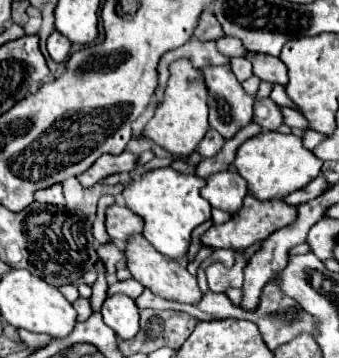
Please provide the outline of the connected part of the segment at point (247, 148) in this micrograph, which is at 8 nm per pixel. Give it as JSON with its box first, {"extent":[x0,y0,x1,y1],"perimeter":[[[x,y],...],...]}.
{"extent":[234,132,322,200],"perimeter":[[[260,132],[258,136],[246,140],[238,152],[234,166],[242,178],[246,178],[250,192],[260,200],[284,198],[302,186],[310,184],[322,170],[322,160],[308,148],[304,148],[302,138],[294,134],[280,132]]]}

